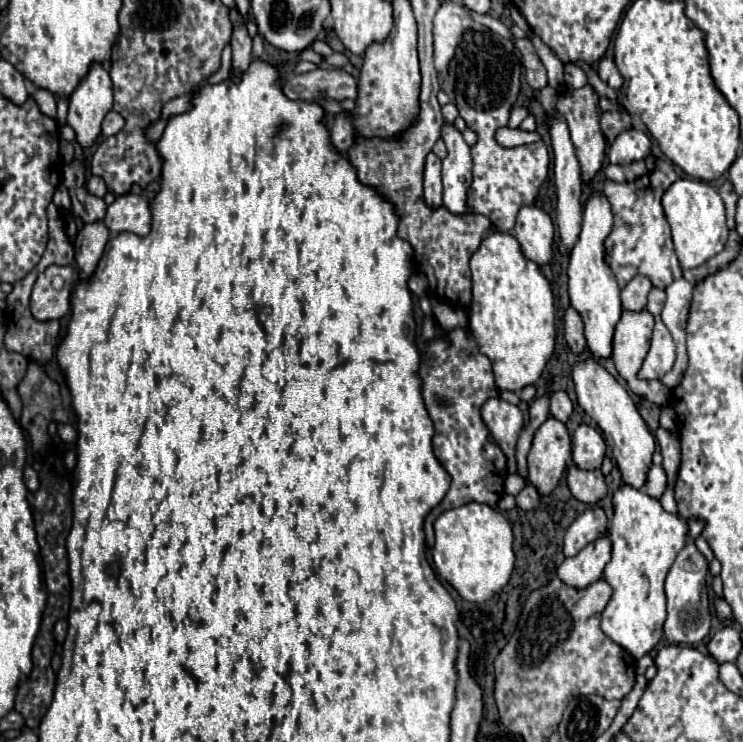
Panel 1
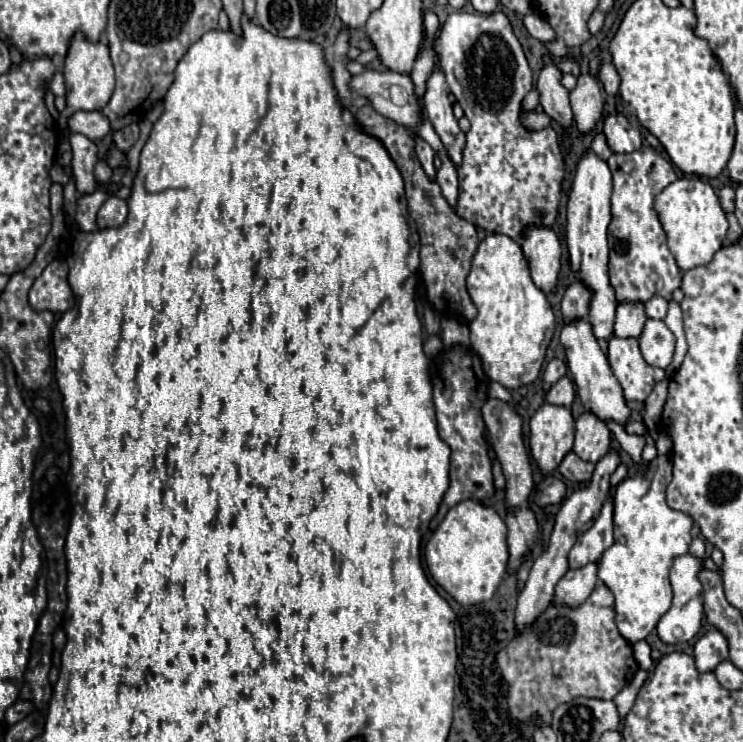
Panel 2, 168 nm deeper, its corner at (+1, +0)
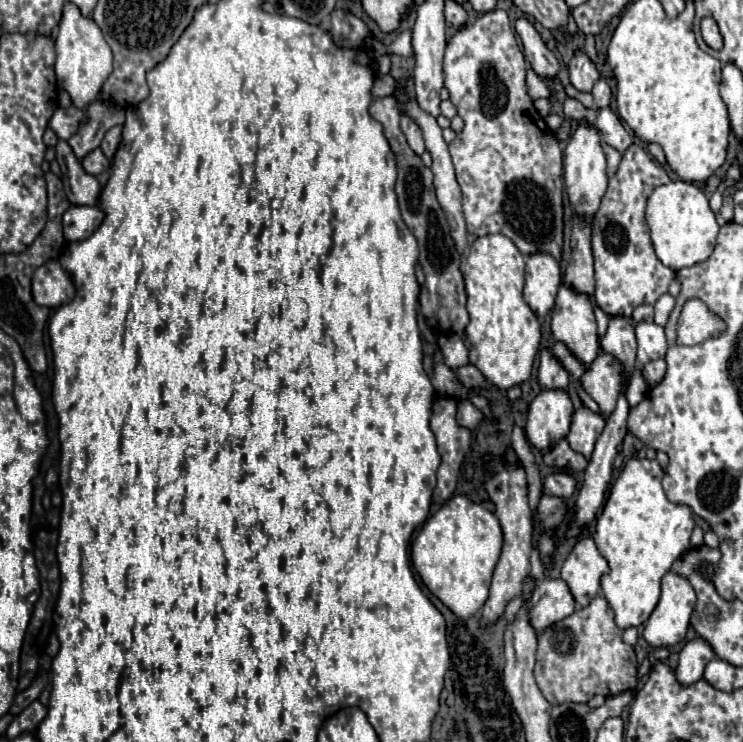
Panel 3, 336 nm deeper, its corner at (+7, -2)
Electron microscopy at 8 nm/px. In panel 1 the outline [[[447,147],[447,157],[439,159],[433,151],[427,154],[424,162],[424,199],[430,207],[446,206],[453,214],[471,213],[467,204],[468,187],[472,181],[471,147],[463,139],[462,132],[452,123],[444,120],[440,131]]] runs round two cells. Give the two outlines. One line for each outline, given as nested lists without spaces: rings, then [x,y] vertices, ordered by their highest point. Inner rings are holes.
[[[444,120],[440,131],[447,147],[447,157],[442,160],[442,201],[453,214],[471,213],[467,204],[468,187],[472,181],[471,147],[462,132]]]
[[[433,151],[424,162],[424,199],[430,207],[443,205],[442,160]]]

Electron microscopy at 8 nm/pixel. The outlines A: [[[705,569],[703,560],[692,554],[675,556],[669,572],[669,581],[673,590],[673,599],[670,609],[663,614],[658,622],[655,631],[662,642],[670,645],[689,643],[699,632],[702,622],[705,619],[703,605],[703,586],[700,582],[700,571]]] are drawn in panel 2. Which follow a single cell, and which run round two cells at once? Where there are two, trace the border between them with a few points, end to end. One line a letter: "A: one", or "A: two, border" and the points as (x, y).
A: one

